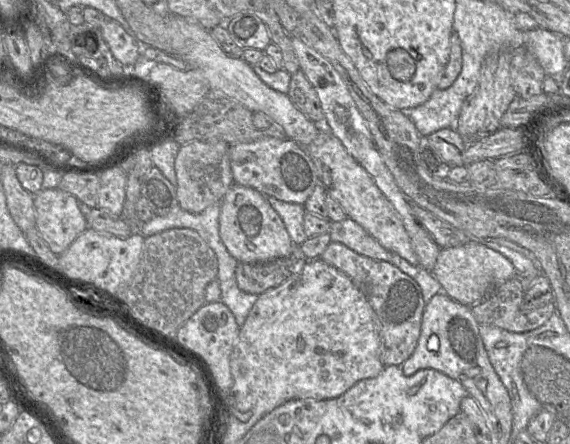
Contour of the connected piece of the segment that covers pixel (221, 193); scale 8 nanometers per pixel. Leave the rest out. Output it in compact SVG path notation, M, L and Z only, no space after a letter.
M193 141L181 145L174 163L177 179L176 194L181 209L191 213L201 213L207 207L221 203L234 184L229 149L230 145L225 142Z

